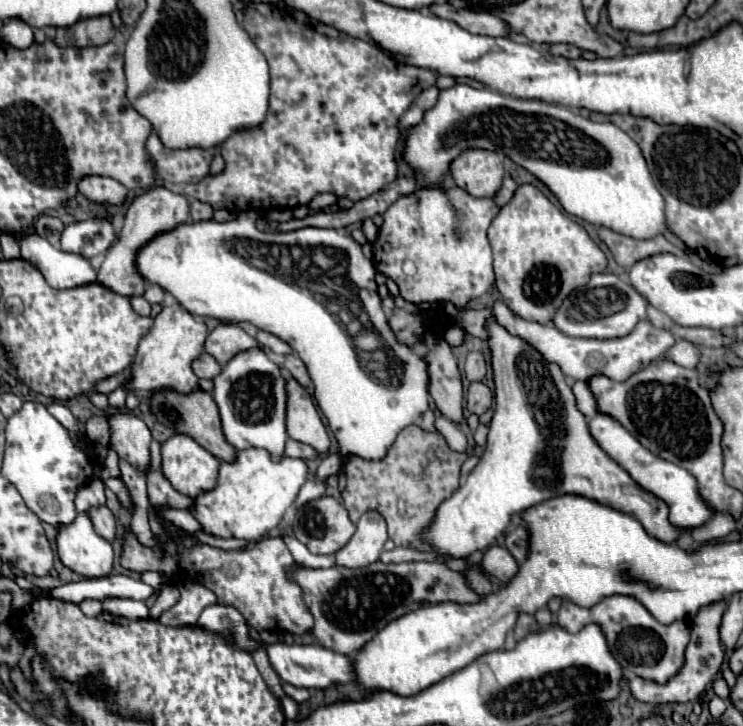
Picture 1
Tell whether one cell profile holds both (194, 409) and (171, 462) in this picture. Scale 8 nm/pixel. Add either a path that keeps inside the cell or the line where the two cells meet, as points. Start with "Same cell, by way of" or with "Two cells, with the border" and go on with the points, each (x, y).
Two cells, with the border (175, 433), (191, 436), (202, 448), (208, 450), (221, 463)

